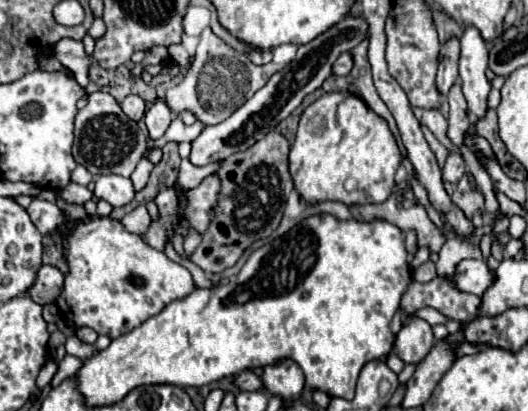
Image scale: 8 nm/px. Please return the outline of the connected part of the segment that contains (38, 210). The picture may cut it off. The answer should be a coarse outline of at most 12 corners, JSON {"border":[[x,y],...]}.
{"border":[[35,198],[27,206],[41,234],[65,222],[57,204]]}

